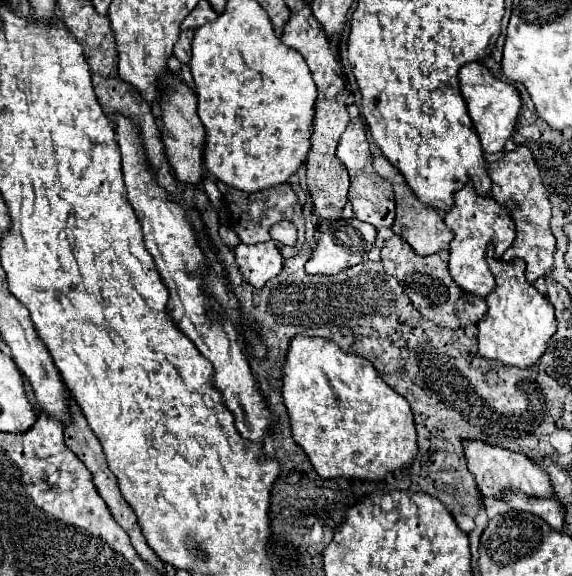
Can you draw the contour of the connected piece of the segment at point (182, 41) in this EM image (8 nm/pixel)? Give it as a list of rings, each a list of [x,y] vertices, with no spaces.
[[[181,31],[179,35],[179,41],[175,43],[175,57],[183,63],[183,65],[189,65],[191,61],[191,41],[193,41],[193,33],[195,31]]]

